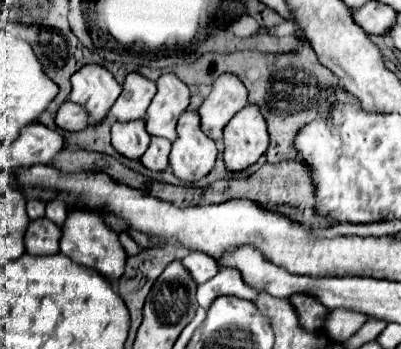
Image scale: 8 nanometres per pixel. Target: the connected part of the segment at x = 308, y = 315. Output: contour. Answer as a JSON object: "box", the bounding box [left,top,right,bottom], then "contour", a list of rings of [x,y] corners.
{"box":[290,294,330,330],"contour":[[[292,294],[290,302],[300,314],[300,324],[306,330],[318,330],[324,326],[324,318],[328,318],[330,310],[318,300],[310,298],[310,294]]]}

